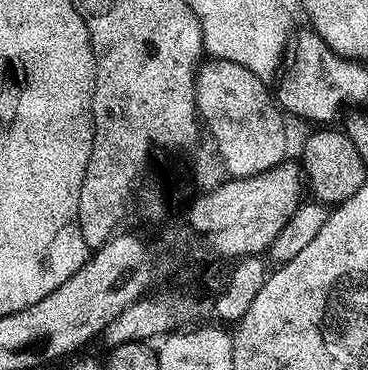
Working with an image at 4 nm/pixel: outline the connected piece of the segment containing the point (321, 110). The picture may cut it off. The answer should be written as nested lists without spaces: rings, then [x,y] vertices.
[[[310,36],[294,42],[293,52],[278,78],[280,81],[279,93],[277,89],[277,104],[284,114],[291,116],[292,113],[300,122],[325,121],[321,123],[331,123],[329,121],[339,113],[339,105],[335,102],[335,88],[347,89],[350,87],[351,81],[347,77],[331,77],[331,73],[342,71],[343,64],[345,64],[344,58],[326,45],[319,36]]]

